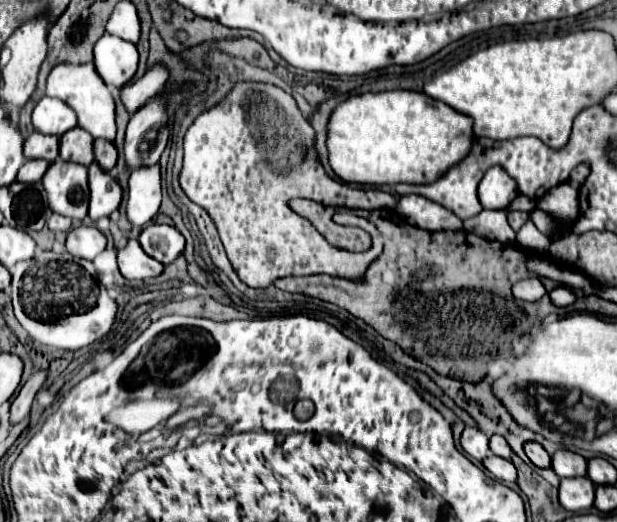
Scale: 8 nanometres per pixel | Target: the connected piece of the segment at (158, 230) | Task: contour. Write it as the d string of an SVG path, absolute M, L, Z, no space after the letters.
M154 223L154 225L142 229L140 245L150 257L154 257L156 261L166 265L182 253L184 237L176 227Z

